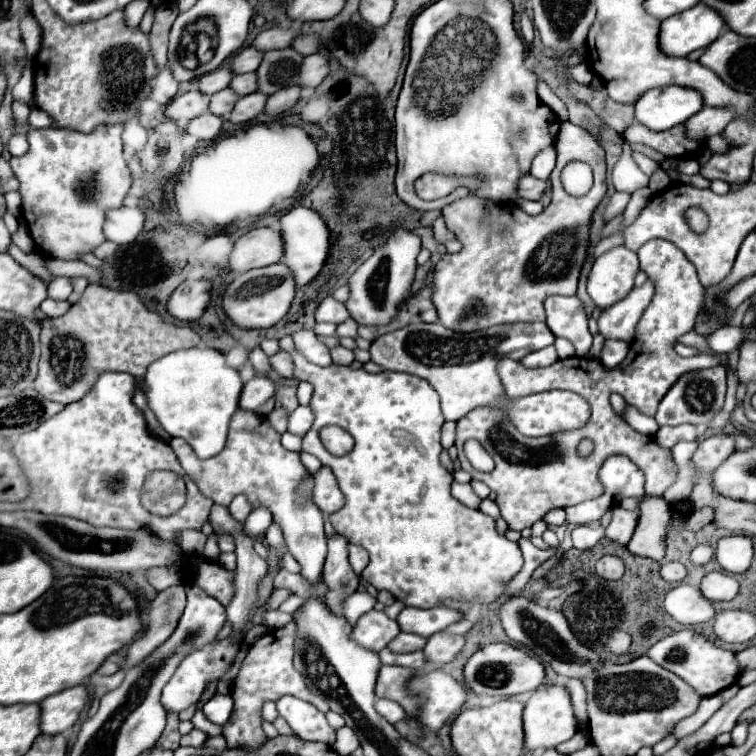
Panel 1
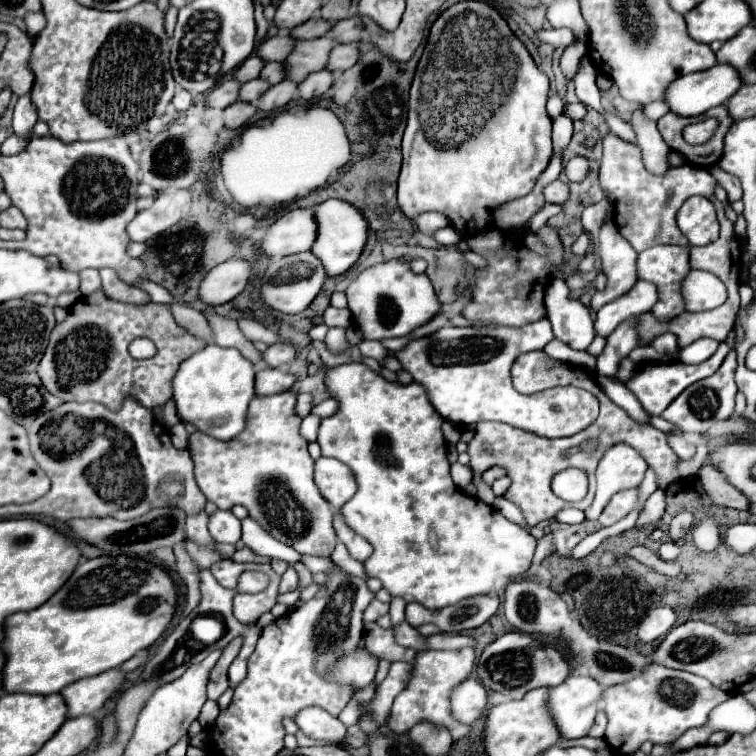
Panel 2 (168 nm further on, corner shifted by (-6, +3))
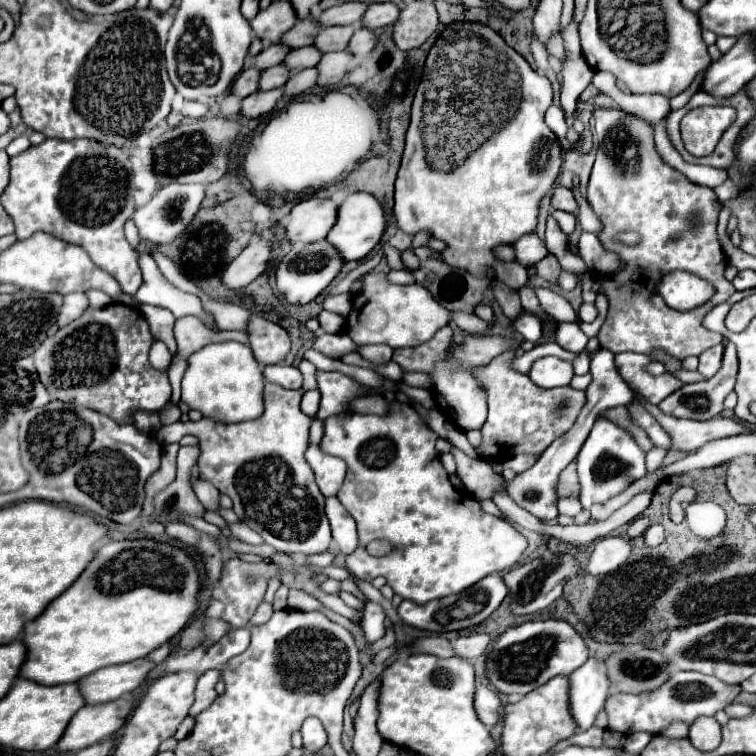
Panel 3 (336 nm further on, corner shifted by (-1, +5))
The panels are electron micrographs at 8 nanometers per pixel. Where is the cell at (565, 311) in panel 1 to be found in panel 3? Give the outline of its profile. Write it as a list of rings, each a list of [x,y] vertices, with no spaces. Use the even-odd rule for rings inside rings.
[[[561,322],[557,328],[557,344],[569,352],[581,352],[587,346],[587,336],[575,322]]]

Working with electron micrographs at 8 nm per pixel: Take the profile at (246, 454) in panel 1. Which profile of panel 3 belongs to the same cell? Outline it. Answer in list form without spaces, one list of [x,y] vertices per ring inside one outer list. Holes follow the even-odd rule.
[[[302,360],[298,368],[305,374],[305,386],[301,390],[287,390],[279,384],[267,382],[265,412],[255,420],[221,424],[203,416],[199,421],[161,426],[156,438],[169,445],[186,435],[197,436],[201,446],[201,458],[197,464],[199,476],[215,484],[219,492],[233,500],[233,512],[239,516],[239,520],[277,550],[309,556],[329,548],[331,528],[325,516],[325,496],[317,488],[313,470],[305,460],[311,418],[299,408],[303,392],[315,388],[315,366],[309,360]]]

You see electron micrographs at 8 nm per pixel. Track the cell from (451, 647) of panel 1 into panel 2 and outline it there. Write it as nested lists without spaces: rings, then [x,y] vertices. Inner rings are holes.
[[[460,648],[460,650],[424,650],[416,654],[414,660],[414,672],[408,688],[400,692],[392,704],[392,718],[388,722],[388,728],[396,734],[406,734],[416,722],[430,720],[434,724],[446,726],[452,732],[452,738],[464,738],[470,728],[464,724],[458,724],[450,714],[450,690],[452,686],[460,684],[464,678],[470,676],[474,670],[474,650],[472,648]]]

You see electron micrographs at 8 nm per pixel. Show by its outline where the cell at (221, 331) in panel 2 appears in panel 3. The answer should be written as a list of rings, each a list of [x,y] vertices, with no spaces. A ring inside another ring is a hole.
[[[139,252],[139,268],[143,272],[143,286],[133,296],[133,302],[137,306],[143,306],[143,304],[161,306],[161,308],[171,310],[175,318],[183,318],[183,316],[193,314],[193,316],[199,316],[207,326],[211,326],[211,330],[217,330],[215,324],[211,324],[211,318],[203,312],[199,298],[175,288],[159,272],[159,266],[155,264],[155,260],[147,252]]]

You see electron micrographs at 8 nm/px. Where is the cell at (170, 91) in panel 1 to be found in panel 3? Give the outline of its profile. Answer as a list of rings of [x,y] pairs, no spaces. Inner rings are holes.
[[[185,102],[185,106],[183,106],[183,114],[191,116],[191,118],[203,118],[209,114],[209,110],[211,110],[211,106],[203,104],[203,102]]]

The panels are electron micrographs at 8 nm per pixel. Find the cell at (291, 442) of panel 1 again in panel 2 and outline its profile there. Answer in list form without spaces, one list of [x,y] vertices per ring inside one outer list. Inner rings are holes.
[[[308,414],[308,416],[302,420],[300,436],[302,436],[304,440],[308,440],[308,442],[314,442],[314,440],[316,440],[316,432],[318,432],[318,424],[320,424],[320,418]]]

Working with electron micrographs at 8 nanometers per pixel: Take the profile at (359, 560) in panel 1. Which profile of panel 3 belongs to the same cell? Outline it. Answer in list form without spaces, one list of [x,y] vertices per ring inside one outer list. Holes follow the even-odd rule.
[[[329,496],[327,498],[325,514],[327,514],[327,520],[331,524],[333,540],[337,542],[339,550],[343,554],[351,554],[357,548],[357,528],[355,528],[355,520],[345,512],[345,508],[341,506],[341,502],[335,496]]]

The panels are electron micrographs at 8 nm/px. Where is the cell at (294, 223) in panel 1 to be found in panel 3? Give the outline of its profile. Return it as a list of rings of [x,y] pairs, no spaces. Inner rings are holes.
[[[355,192],[339,206],[339,220],[337,220],[335,228],[329,232],[327,240],[331,240],[331,244],[335,244],[335,248],[339,248],[339,252],[343,252],[343,258],[347,262],[361,260],[379,244],[379,240],[385,232],[385,226],[387,226],[387,220],[385,220],[385,212],[383,212],[379,200],[367,192]]]

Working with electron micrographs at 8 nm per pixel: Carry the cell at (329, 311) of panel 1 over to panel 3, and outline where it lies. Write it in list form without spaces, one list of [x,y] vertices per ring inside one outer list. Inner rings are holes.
[[[323,310],[323,312],[317,316],[317,320],[321,322],[321,328],[323,328],[325,332],[343,332],[343,328],[345,328],[345,318],[339,316],[339,314],[327,312],[327,310]]]

